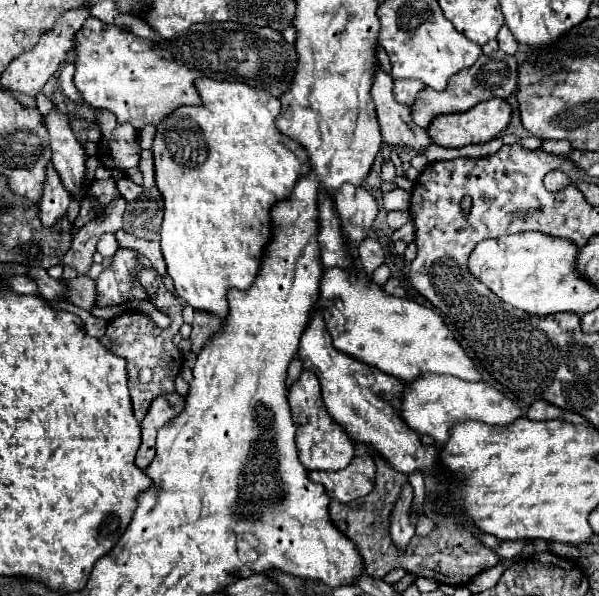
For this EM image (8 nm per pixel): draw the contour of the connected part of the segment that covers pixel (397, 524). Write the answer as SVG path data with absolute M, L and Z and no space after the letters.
M405 484L401 496L403 498L399 498L399 502L393 508L389 530L391 530L391 538L395 538L395 542L399 546L407 546L415 534L415 526L409 520L409 508L413 502L413 488L409 484Z

